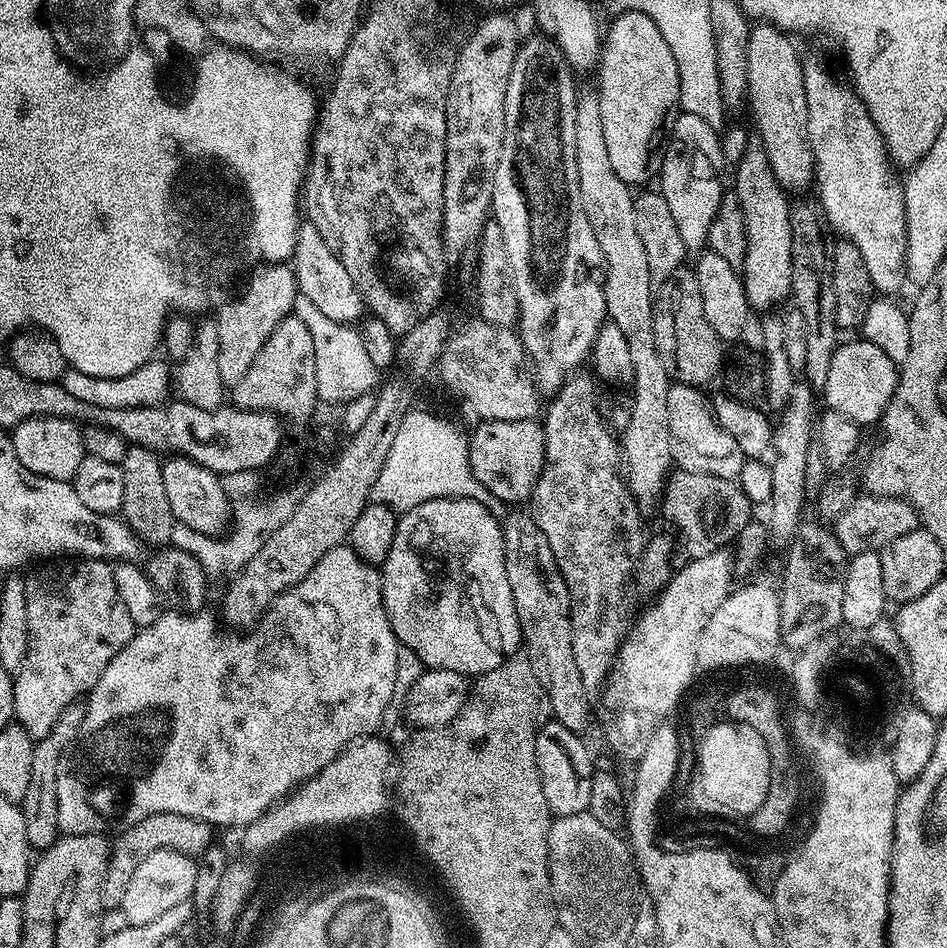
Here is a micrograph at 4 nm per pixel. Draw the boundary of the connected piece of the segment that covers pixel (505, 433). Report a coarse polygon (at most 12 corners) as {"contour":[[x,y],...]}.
{"contour":[[485,420],[468,436],[474,478],[509,506],[544,469],[543,423]]}

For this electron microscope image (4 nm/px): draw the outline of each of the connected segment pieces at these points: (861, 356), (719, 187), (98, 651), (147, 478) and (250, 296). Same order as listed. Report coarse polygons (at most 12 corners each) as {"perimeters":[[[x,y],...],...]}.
{"perimeters":[[[863,338],[835,349],[824,404],[867,426],[896,389],[897,361]],[[681,111],[658,191],[685,249],[708,243],[726,191],[721,137]],[[109,561],[24,580],[12,682],[35,741],[138,631]],[[131,445],[120,514],[143,545],[160,548],[176,521],[162,462]],[[264,266],[220,305],[218,375],[242,382],[266,338],[293,315],[296,273]]]}

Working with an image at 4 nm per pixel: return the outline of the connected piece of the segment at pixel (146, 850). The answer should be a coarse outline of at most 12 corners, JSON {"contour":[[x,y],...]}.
{"contour":[[154,814],[110,848],[105,908],[120,906],[142,858],[173,848],[199,858],[213,825]]}

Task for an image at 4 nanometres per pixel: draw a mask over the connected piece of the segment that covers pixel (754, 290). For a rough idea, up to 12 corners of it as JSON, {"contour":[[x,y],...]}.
{"contour":[[749,143],[735,161],[749,309],[792,295],[789,193]]}

